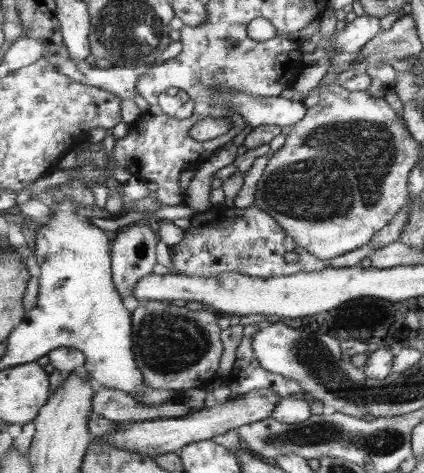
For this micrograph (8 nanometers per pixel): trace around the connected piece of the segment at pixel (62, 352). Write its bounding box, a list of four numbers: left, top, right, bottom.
[47,348,86,395]

